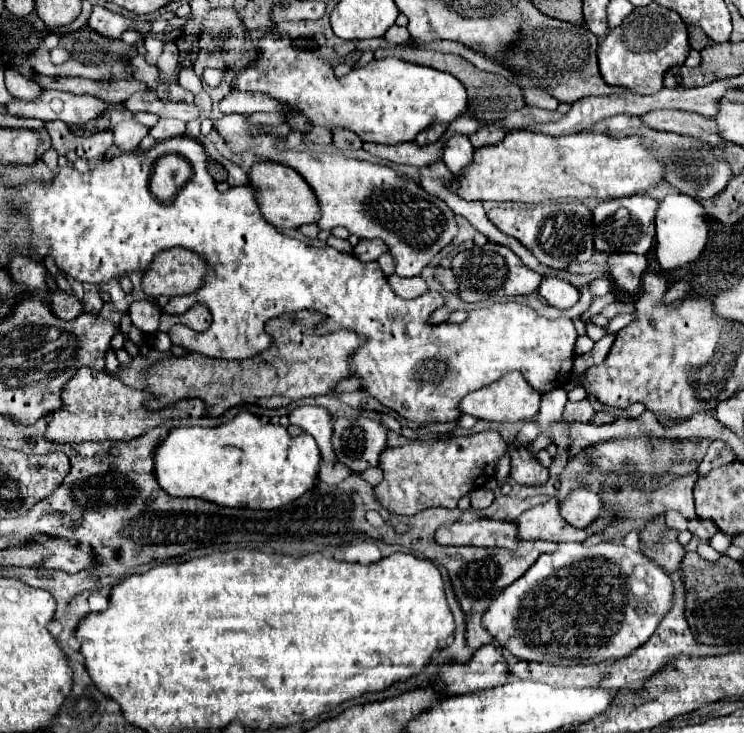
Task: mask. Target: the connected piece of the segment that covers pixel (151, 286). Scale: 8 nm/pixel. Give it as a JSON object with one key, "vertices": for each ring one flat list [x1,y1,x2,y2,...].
{"vertices":[[189,249,161,251,143,273,143,291,151,297,191,295,203,287,209,263]]}

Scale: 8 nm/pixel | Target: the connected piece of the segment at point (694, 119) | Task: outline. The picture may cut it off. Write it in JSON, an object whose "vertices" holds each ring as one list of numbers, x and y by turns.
{"vertices":[[651,111,639,117,649,129,657,129,657,131,673,131,679,135,689,135,689,137,697,137,705,143,711,145,723,145,725,141,717,135,717,125,707,119,701,117,697,113,687,113,687,111]]}

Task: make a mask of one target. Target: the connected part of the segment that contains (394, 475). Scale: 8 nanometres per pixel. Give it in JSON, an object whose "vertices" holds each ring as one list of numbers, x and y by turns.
{"vertices":[[497,431,431,441,415,439,403,447,387,447,379,459,385,475,375,487,375,497,387,511,397,515,415,515,429,507,455,509,463,495,481,489,493,477,495,461,505,451,507,443]]}

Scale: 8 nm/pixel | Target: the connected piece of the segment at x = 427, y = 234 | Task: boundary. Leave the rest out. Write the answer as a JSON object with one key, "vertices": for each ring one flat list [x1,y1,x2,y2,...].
{"vertices":[[229,113,215,121,215,131,233,153,253,153,269,161,295,169,313,189,319,201,319,229,345,227,357,237,383,239,395,259,395,275,415,277,431,263,439,249,449,245,457,235,453,211,437,197,429,195,421,185,409,177,397,175,387,165,349,159,341,153,317,153,311,149,295,151,287,147,287,139,271,131,261,133,263,125,249,121,249,115]]}

